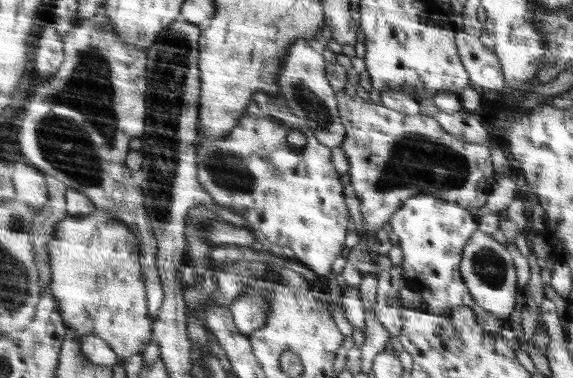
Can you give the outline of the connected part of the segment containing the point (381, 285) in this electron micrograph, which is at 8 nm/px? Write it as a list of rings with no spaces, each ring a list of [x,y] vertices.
[[[388,272],[377,277],[377,301],[374,303],[372,316],[378,317],[380,324],[391,334],[400,336],[403,320],[398,291],[392,288]]]

